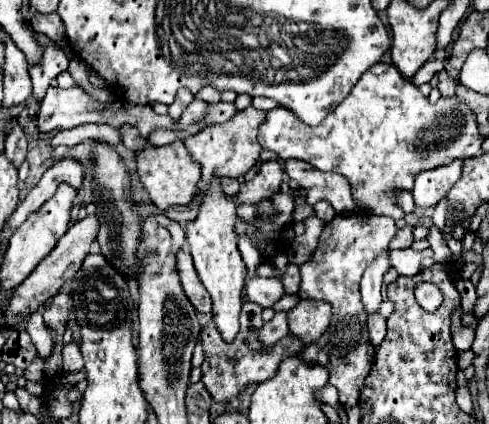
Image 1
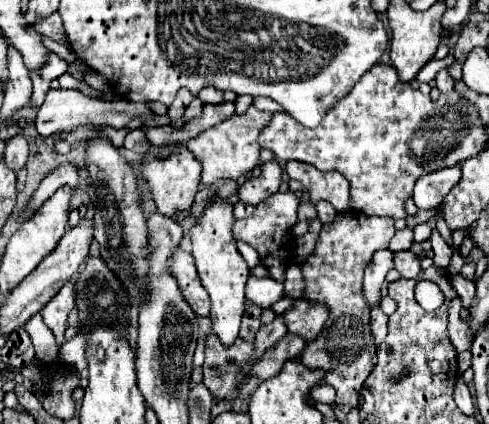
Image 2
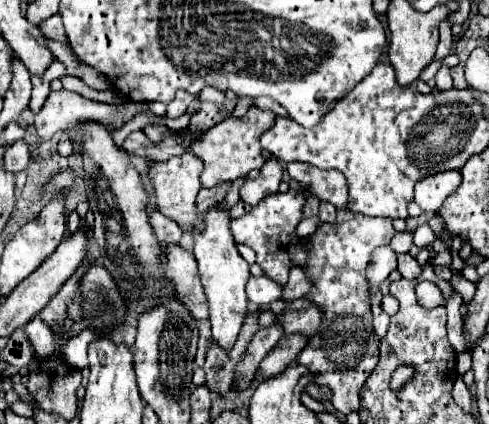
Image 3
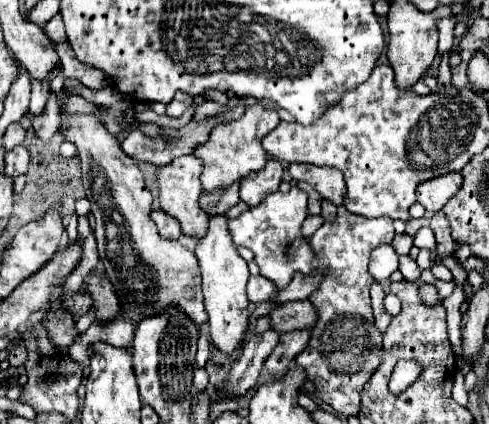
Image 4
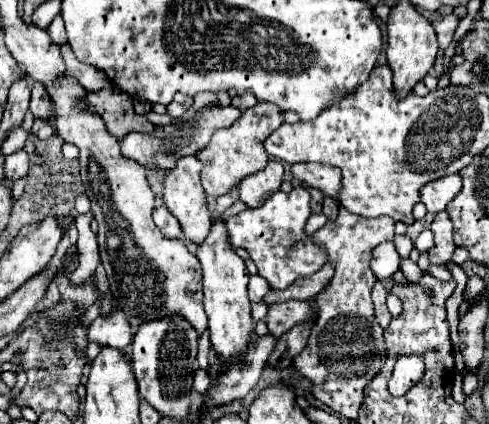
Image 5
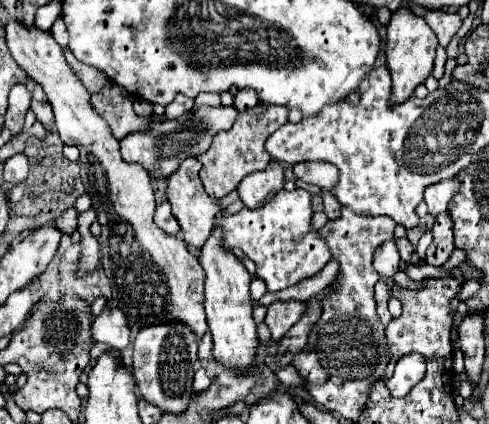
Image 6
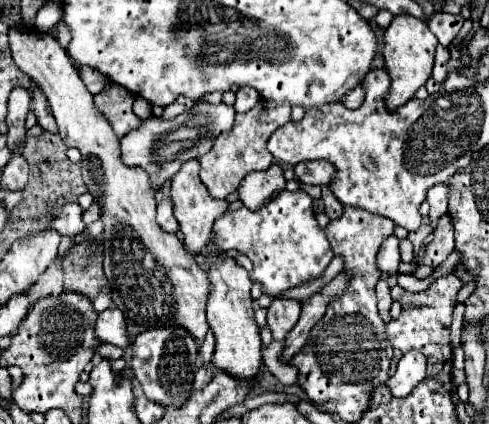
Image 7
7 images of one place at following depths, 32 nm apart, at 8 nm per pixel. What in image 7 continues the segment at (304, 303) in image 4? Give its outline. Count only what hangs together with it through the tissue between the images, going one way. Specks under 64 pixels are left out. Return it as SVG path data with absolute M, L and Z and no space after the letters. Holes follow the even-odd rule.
M276 298L268 308L266 324L272 330L274 340L284 340L286 332L298 322L302 312L302 304L298 300L284 300Z

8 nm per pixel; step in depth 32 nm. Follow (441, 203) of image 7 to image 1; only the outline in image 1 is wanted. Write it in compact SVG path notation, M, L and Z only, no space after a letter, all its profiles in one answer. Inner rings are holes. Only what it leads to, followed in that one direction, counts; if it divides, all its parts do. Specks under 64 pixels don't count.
M452 160L452 164L420 172L420 176L416 176L412 190L414 202L422 208L438 204L450 192L450 188L460 180L462 164L464 160Z

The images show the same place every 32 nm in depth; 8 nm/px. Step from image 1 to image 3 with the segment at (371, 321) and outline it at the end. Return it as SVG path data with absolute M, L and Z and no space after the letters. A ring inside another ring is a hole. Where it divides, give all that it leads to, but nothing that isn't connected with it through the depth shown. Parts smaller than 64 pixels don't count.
M376 288L376 292L372 292L372 322L374 322L376 336L382 340L386 336L390 316L380 308L380 300L382 300L382 292L380 292L380 288Z

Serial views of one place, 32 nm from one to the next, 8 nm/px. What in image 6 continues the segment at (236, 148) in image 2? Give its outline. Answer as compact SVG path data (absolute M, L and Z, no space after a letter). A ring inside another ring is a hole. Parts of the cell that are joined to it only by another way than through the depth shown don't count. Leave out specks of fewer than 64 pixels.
M260 102L254 108L242 112L230 130L222 130L214 136L208 152L198 156L198 160L202 162L200 178L202 178L202 184L208 192L208 196L212 196L212 198L226 196L240 184L240 180L244 176L264 170L268 166L270 156L264 148L264 142L274 130L278 130L286 122L286 116L288 116L288 108Z

